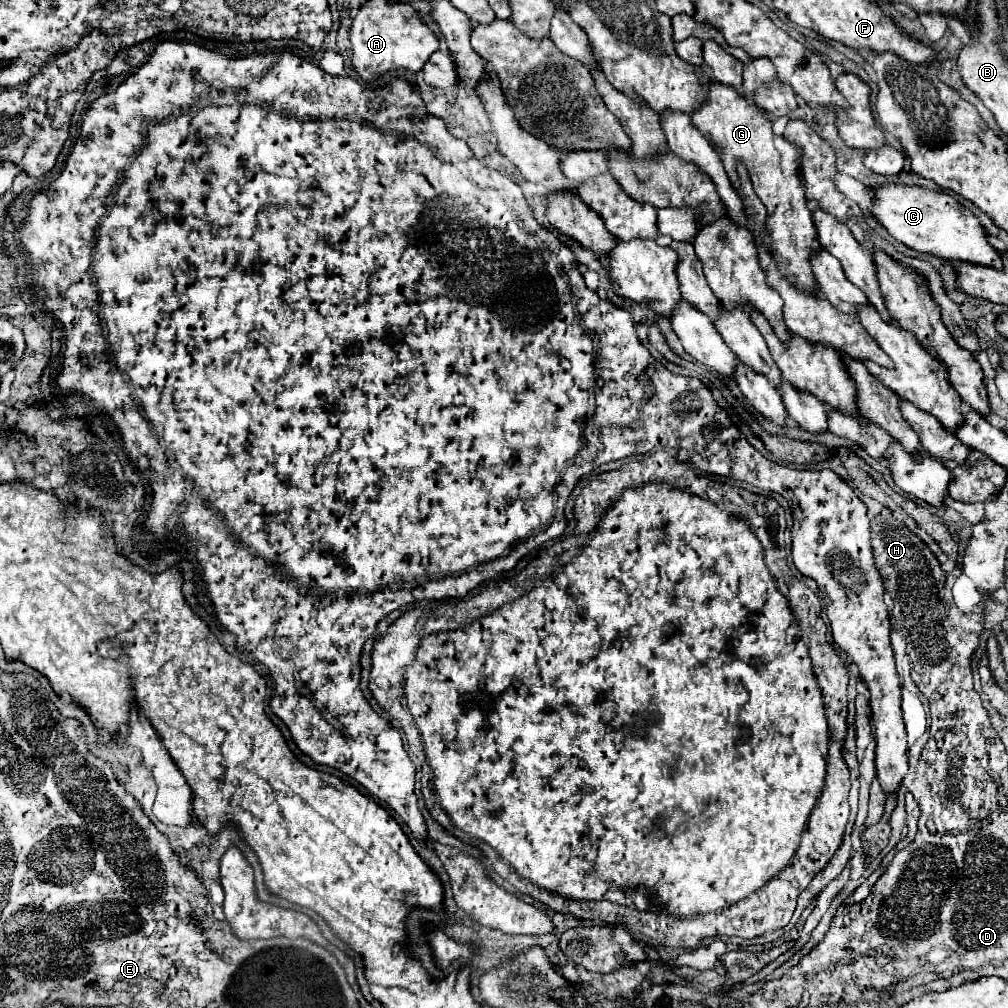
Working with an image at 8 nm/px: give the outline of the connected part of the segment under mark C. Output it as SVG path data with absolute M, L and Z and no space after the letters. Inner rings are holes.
M883 184L871 186L873 206L869 208L871 216L897 240L915 252L925 252L939 256L943 260L965 260L971 264L987 264L1001 268L1001 258L997 250L987 242L985 230L981 228L977 216L957 204L953 196L921 186L901 186L901 184Z

